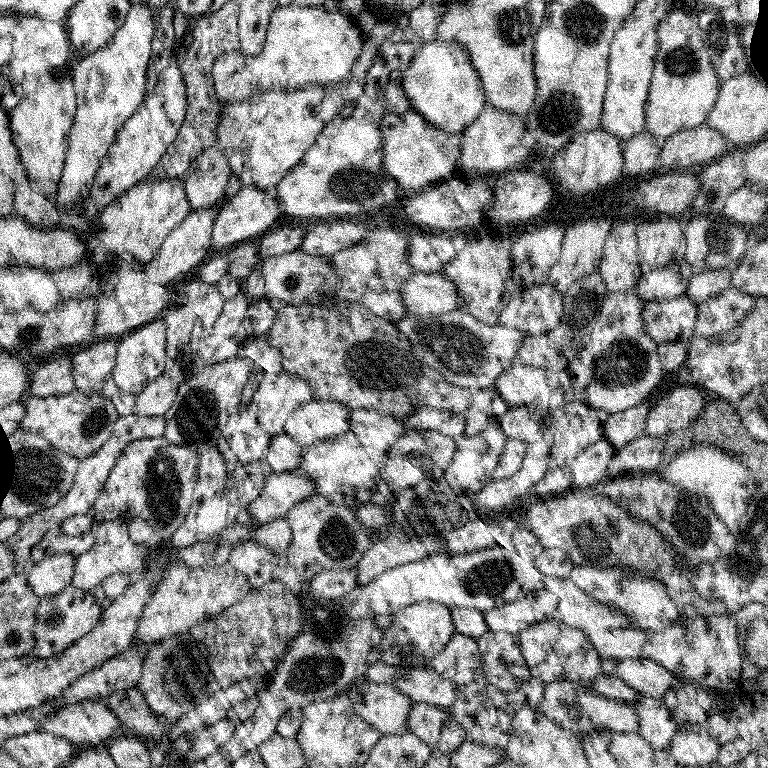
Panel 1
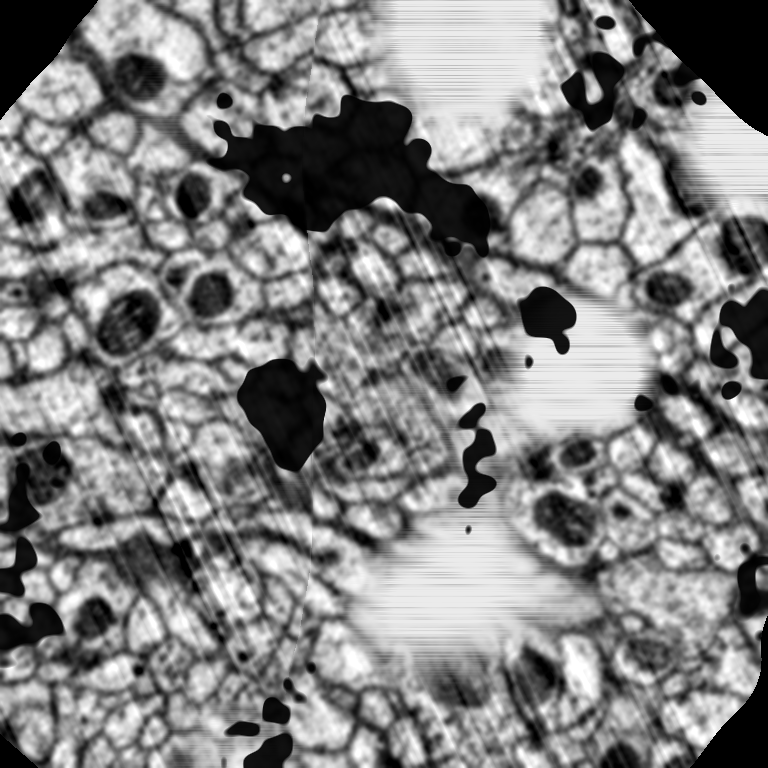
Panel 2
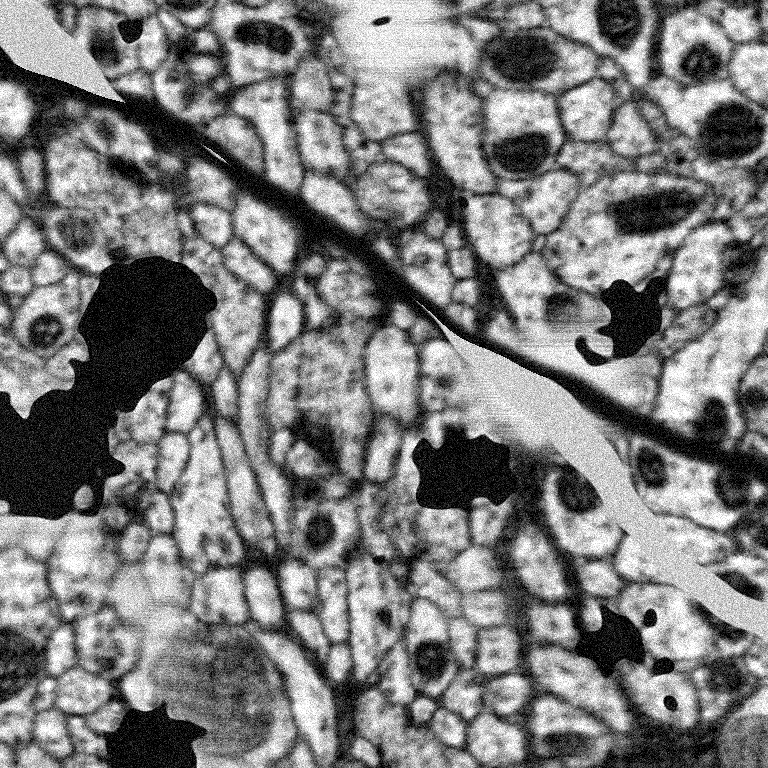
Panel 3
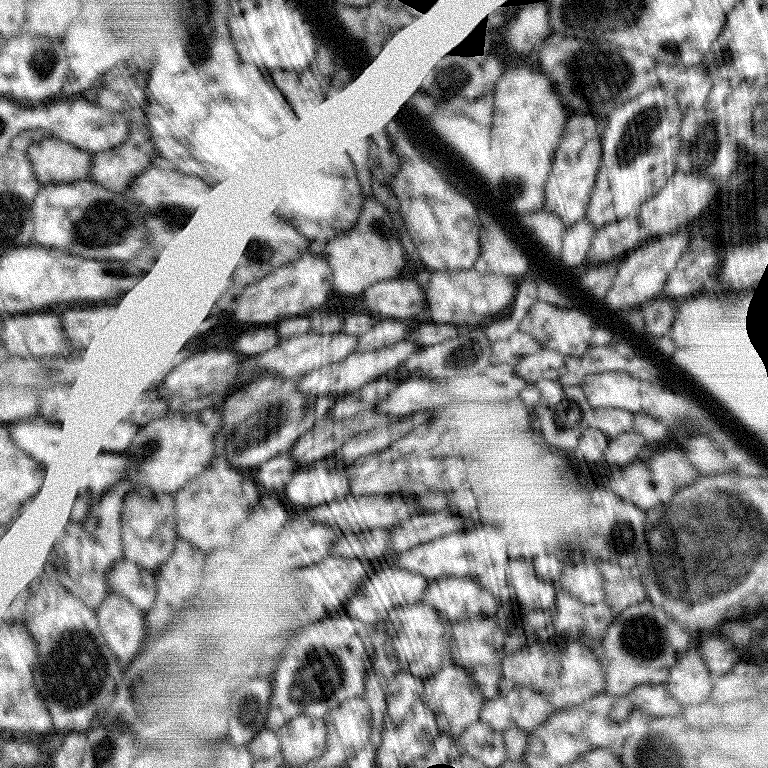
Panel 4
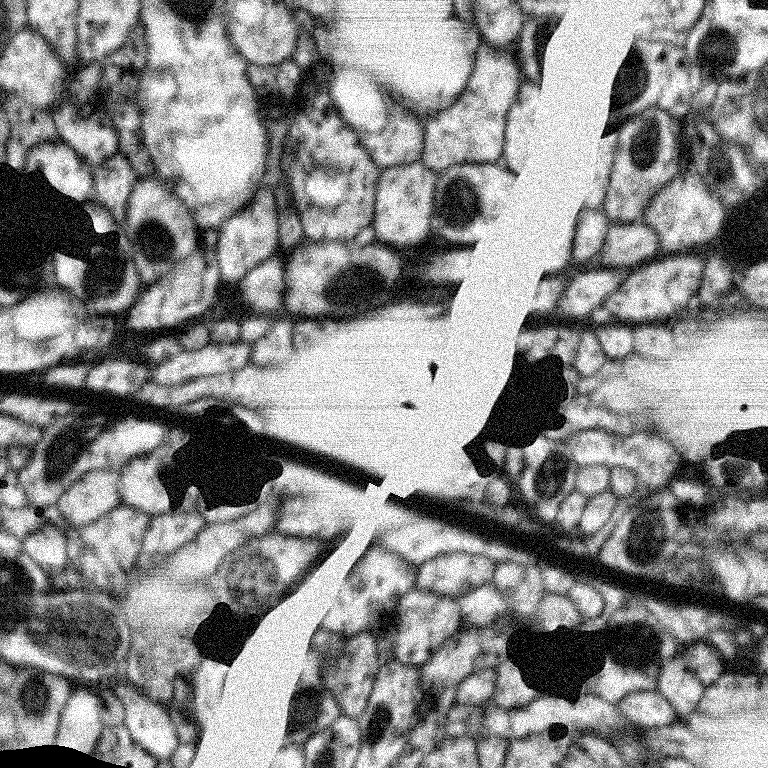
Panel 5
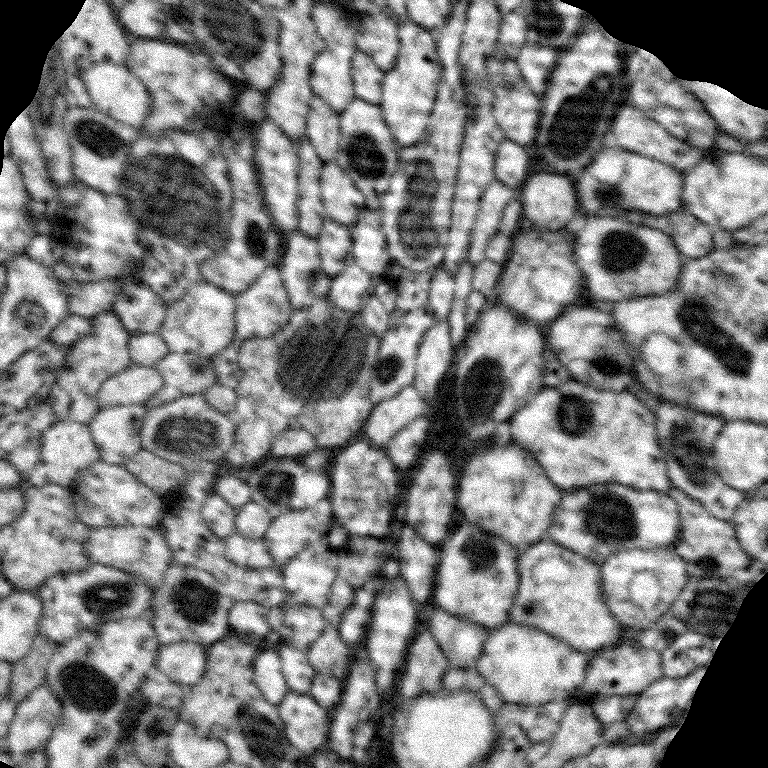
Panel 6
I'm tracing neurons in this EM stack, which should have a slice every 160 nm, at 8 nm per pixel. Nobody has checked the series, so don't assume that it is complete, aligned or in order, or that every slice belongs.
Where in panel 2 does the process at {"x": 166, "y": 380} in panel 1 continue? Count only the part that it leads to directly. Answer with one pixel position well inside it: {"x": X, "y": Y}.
{"x": 170, "y": 236}

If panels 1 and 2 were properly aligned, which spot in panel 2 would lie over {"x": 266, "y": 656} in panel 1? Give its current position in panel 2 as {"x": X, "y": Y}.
{"x": 103, "y": 519}

